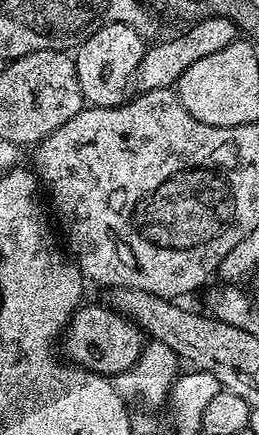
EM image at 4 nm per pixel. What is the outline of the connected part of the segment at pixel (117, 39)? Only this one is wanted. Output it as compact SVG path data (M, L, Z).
M111 23L75 48L78 85L82 85L85 104L94 107L118 107L125 102L138 65L146 50L145 36L125 23Z

